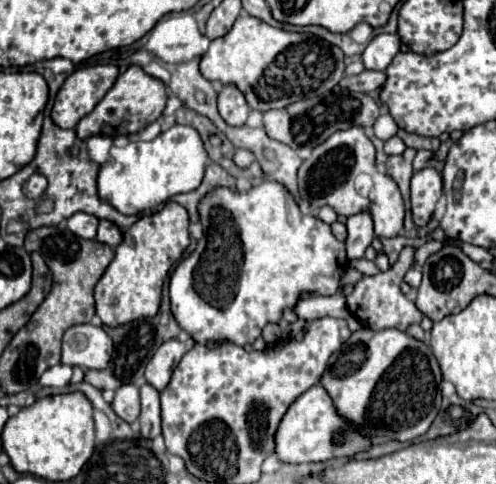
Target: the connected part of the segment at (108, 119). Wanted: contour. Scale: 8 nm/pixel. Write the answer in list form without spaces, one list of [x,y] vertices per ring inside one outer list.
[[[132,65],[128,67],[126,73],[122,73],[116,83],[112,85],[112,89],[104,95],[104,99],[94,107],[92,113],[88,113],[78,125],[76,125],[76,133],[80,139],[88,139],[90,135],[126,135],[126,133],[136,133],[136,131],[142,131],[148,123],[156,121],[164,107],[166,107],[166,99],[168,99],[168,93],[166,93],[166,85],[156,79],[156,77],[150,77],[148,73],[144,73],[142,67],[138,65]]]

